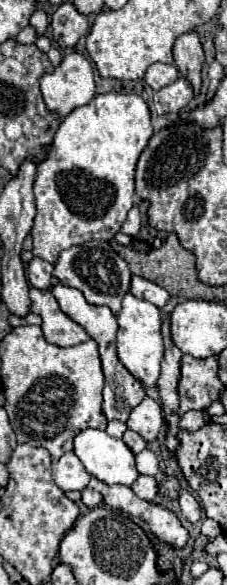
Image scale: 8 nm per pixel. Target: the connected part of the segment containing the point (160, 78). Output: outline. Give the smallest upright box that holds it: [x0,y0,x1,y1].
[145,62,179,90]

